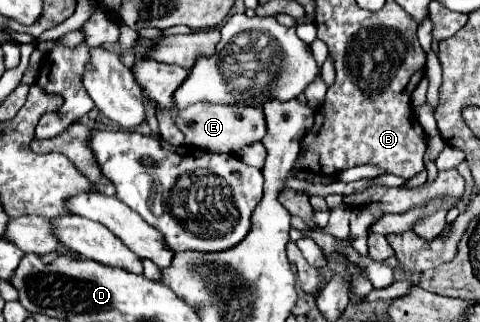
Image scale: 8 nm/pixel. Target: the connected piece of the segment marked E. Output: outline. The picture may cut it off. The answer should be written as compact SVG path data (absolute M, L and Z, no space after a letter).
M196 103L176 117L176 127L186 135L186 143L212 153L238 153L258 143L266 135L266 117L260 107L226 107L212 103Z

